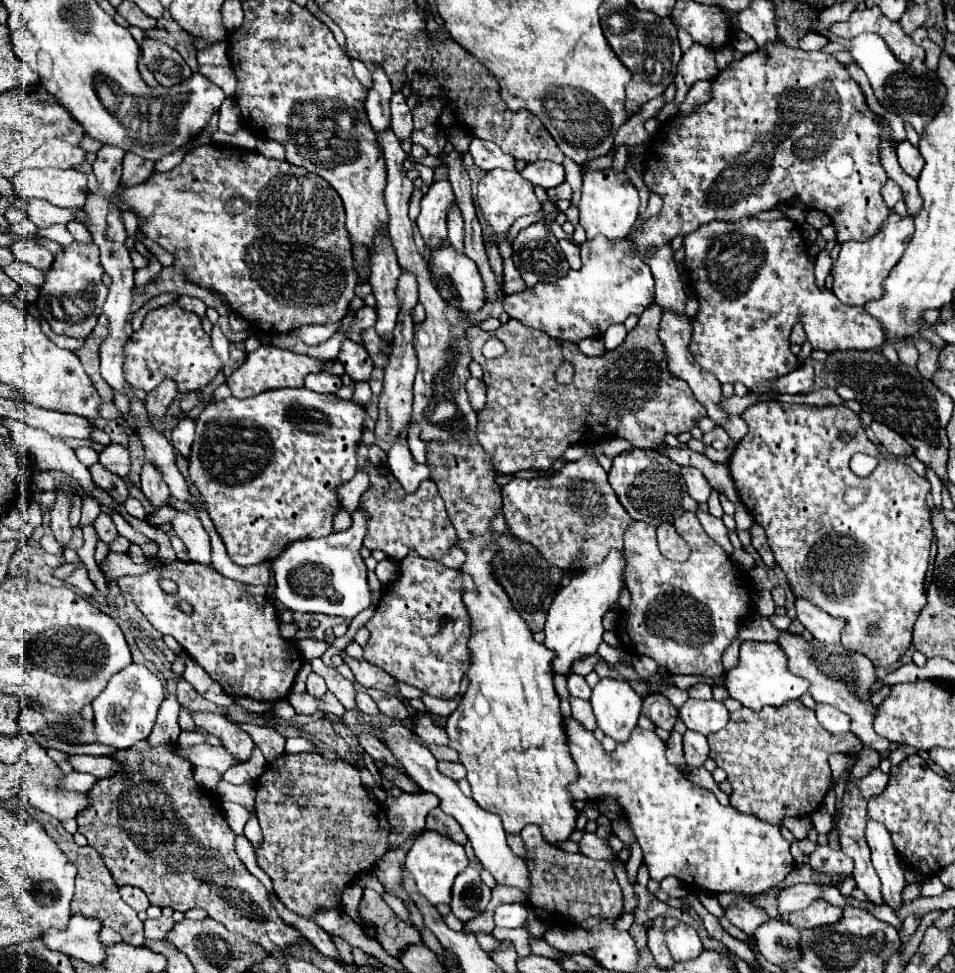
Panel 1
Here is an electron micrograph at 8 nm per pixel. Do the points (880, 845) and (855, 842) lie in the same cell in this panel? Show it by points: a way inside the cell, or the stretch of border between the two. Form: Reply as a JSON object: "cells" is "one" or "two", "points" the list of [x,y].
{"cells":"two","points":[[868,820],[865,835],[870,847],[873,867],[877,872],[878,880],[881,880],[881,895],[883,896],[884,904]]}

